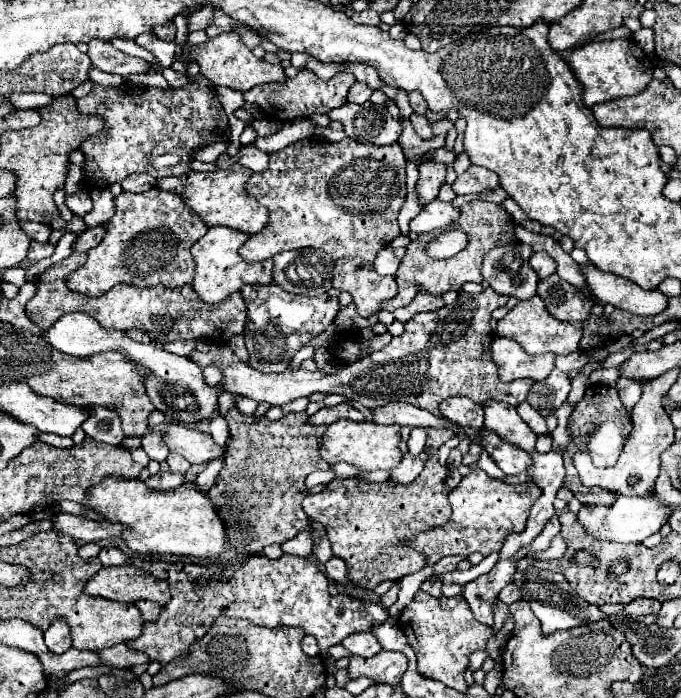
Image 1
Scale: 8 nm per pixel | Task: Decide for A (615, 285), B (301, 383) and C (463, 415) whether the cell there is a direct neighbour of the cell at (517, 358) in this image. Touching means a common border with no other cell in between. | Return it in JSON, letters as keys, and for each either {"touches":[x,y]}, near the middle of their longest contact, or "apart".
{"A":"apart","B":{"touches":[497,367]},"C":"apart"}

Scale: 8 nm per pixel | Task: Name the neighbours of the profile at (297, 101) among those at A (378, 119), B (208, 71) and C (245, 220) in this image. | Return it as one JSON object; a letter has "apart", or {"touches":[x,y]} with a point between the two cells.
{"A":{"touches":[337,107]},"B":{"touches":[263,83]},"C":"apart"}

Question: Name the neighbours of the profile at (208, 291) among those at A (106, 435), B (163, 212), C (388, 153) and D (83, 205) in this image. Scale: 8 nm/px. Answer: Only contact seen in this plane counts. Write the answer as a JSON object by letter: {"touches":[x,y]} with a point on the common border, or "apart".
{"A":"apart","B":{"touches":[193,257]},"C":{"touches":[248,260]},"D":"apart"}

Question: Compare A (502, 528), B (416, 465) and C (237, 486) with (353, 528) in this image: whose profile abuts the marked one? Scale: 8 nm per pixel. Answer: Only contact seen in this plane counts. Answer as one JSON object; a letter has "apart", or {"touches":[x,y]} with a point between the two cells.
{"A":{"touches":[429,530]},"B":{"touches":[417,475]},"C":{"touches":[304,510]}}

